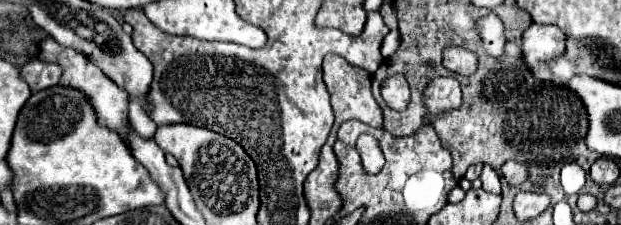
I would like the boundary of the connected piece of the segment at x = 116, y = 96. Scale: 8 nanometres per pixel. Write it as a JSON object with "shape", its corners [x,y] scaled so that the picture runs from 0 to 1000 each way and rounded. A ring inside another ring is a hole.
{"shape":[[[79,156],[63,191],[60,262],[72,271],[72,280],[92,280],[101,307],[95,378],[130,404],[140,431],[140,449],[147,458],[159,556],[185,582],[201,627],[201,644],[208,644],[208,582],[211,573],[205,564],[205,538],[208,538],[208,520],[205,520],[205,413],[198,413],[198,396],[192,396],[182,360],[176,360],[150,280],[140,271],[140,253],[134,253],[121,218],[111,218],[111,209],[101,209],[101,200],[89,191],[89,173],[79,164]]]}

